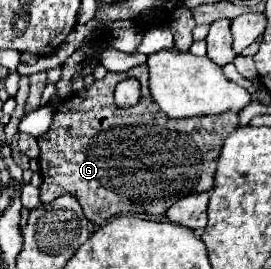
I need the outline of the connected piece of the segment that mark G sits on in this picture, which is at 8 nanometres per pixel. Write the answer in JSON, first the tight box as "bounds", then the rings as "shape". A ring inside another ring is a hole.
{"bounds":[37,66,237,226],"shape":[[[135,66],[121,74],[107,72],[107,76],[93,82],[89,90],[83,88],[67,96],[55,110],[51,132],[37,138],[43,176],[39,188],[41,202],[49,204],[57,196],[71,194],[81,204],[87,220],[103,226],[109,218],[121,214],[159,216],[185,196],[209,192],[213,188],[215,164],[223,140],[237,128],[237,114],[225,112],[223,116],[197,116],[191,120],[143,116],[151,112],[157,114],[161,110],[151,100],[147,66]],[[125,76],[133,76],[141,82],[141,100],[129,110],[121,110],[113,102],[113,90]],[[159,124],[169,130],[165,138],[163,134],[159,138]]]}

